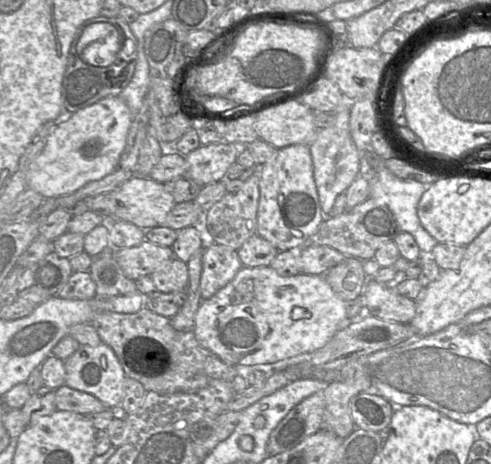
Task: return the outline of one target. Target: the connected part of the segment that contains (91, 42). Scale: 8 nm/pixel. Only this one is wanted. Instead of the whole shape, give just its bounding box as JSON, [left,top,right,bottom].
[62,16,137,112]

